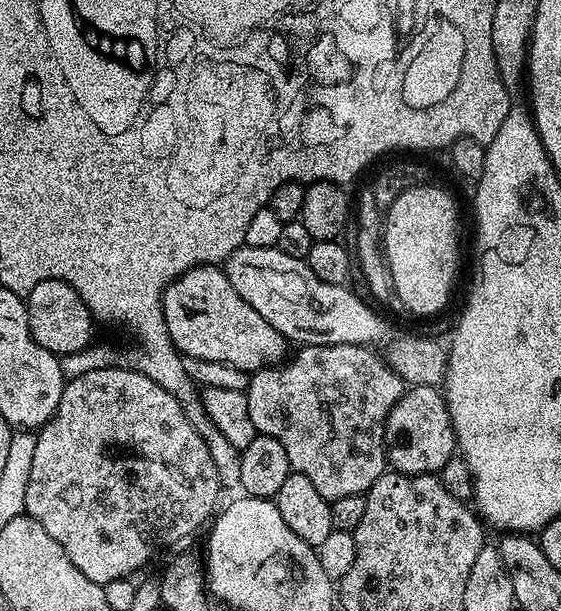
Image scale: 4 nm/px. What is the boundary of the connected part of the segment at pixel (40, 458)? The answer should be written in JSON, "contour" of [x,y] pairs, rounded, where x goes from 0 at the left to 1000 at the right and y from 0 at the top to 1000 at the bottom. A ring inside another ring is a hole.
{"contour":[[[191,599],[157,606],[157,612],[143,612],[119,620],[107,664],[96,674],[94,684],[75,696],[61,722],[57,777],[50,782],[45,835],[45,843],[64,848],[64,854],[71,854],[71,861],[78,861],[78,867],[86,867],[87,877],[100,881],[100,887],[107,887],[107,894],[114,894],[114,907],[121,907],[121,913],[128,913],[128,926],[135,926],[135,933],[143,933],[143,939],[150,939],[150,946],[164,946],[164,953],[184,959],[198,959],[196,956],[207,954],[209,949],[217,949],[223,943],[250,935],[273,913],[280,897],[289,897],[294,890],[310,890],[316,884],[342,876],[360,856],[365,859],[390,830],[389,799],[392,800],[385,756],[378,756],[378,743],[371,743],[371,730],[364,723],[364,717],[342,697],[323,658],[307,651],[307,645],[299,645],[299,638],[292,638],[292,632],[278,632],[278,625],[271,625],[271,619],[264,619],[255,609],[244,609],[239,601],[203,601]]]}

